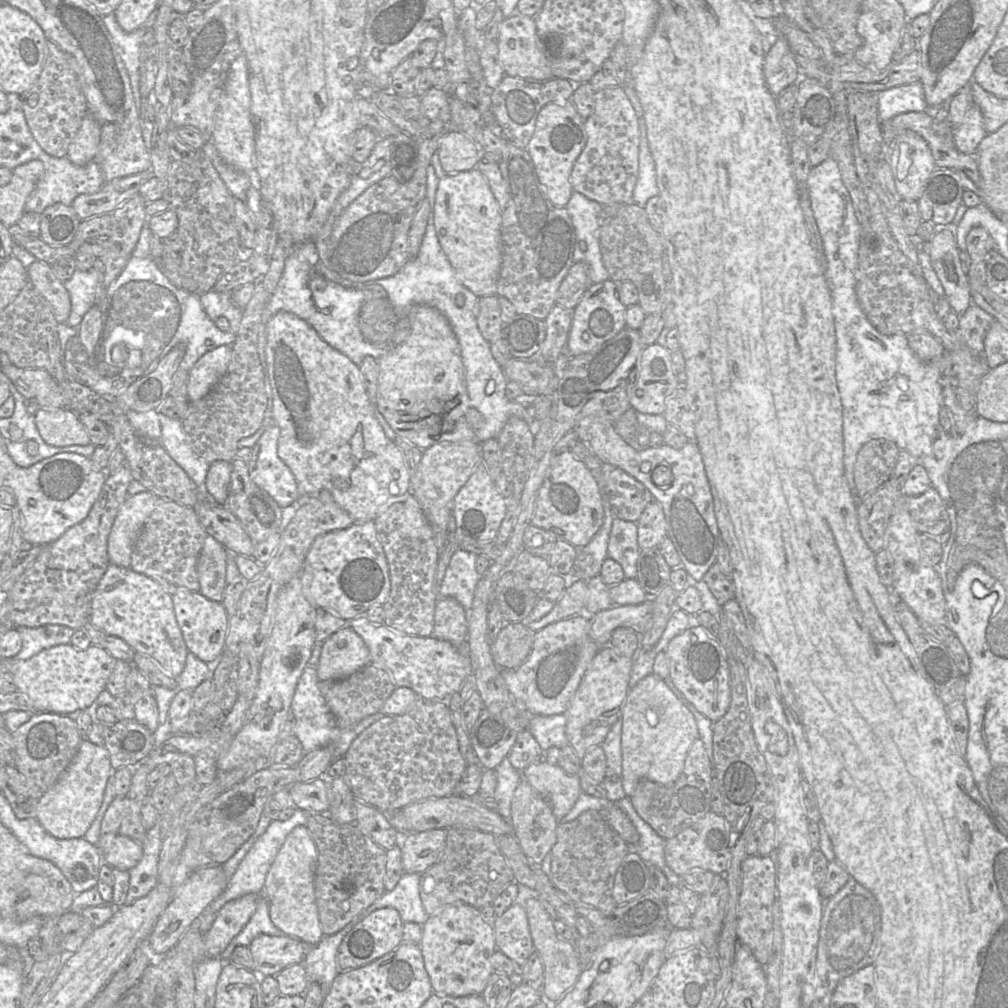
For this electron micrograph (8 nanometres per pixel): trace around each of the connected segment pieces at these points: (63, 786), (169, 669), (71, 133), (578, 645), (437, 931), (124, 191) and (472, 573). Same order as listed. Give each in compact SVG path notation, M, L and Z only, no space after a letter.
M88 738L83 739L65 772L39 798L36 819L55 838L83 838L101 807L111 773L112 766L107 749L104 746L95 745Z
M109 564L94 592L89 622L98 630L121 638L173 678L182 673L189 651L176 620L172 595L150 577L130 567Z
M46 39L43 69L35 84L20 95L20 100L26 123L35 141L47 154L57 158L65 157L87 114L87 101L74 71L71 56Z
M576 614L551 623L535 632L532 650L517 669L502 669L505 684L516 698L515 708L527 710L530 715L564 714L580 682L601 649L590 636L591 617Z
M454 903L443 907L429 916L422 925L420 949L424 959L424 967L429 975L435 994L452 997L482 995L491 973L494 971L491 957L497 950L493 927L482 918L480 910L464 903Z
M151 169L135 175L115 178L104 183L99 191L93 194L80 194L72 202L71 206L75 210L80 220L86 220L101 214L111 214L117 207L122 205L131 197L138 194L140 186L148 179L154 177Z
M461 549L455 551L439 586L439 597L455 598L466 611L472 607L475 589L482 577L476 571L477 556Z

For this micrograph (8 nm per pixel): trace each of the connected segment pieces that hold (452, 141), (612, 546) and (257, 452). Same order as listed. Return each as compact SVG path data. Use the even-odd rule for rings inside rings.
M448 132L440 139L438 155L446 174L475 169L483 150L465 132Z
M615 518L609 538L608 557L622 566L627 579L637 578L639 554L637 523Z
M275 423L268 426L251 448L247 465L250 479L283 509L297 504L300 495L293 473L278 456L279 434Z

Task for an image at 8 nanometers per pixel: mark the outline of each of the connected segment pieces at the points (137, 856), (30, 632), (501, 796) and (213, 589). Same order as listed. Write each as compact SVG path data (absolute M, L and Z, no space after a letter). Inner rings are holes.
M119 834L100 835L97 847L104 863L123 871L129 871L136 866L143 855L142 843Z
M49 624L36 628L21 626L17 630L22 639L22 648L19 653L6 661L22 661L31 658L44 649L56 645L69 644L75 630L70 627Z
M507 757L494 770L497 775L497 785L492 796L497 803L495 811L504 819L509 820L511 801L522 779L521 772L513 768Z
M207 535L204 539L203 547L201 549L198 563L197 563L197 577L200 584L199 592L209 600L221 602L226 583L226 561L227 550L215 538Z

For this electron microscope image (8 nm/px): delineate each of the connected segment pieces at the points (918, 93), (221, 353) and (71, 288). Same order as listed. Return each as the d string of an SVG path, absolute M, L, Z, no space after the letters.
M920 82L904 84L879 91L877 93L877 100L877 110L881 124L900 113L934 113L935 111L934 108L931 108L927 104Z
M221 345L203 354L189 370L187 394L190 401L207 395L227 370L231 346Z
M91 268L86 271L76 269L64 287L69 293L71 301L70 315L65 321L69 327L78 327L85 313L94 305L94 296L99 283L99 272Z

